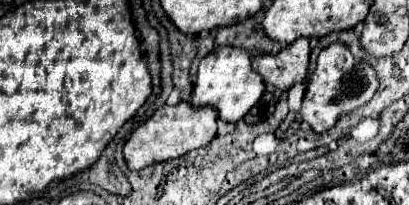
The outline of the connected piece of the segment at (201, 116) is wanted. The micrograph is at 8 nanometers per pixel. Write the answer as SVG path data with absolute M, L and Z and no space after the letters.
M180 102L176 106L160 106L126 140L126 144L122 148L126 166L130 170L142 170L146 166L152 166L158 162L168 162L168 160L180 158L196 148L202 148L216 136L216 122L218 122L218 116L216 116L214 108L210 108L210 106L192 108L188 102Z

